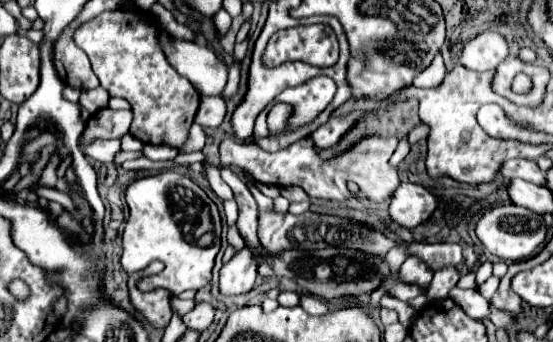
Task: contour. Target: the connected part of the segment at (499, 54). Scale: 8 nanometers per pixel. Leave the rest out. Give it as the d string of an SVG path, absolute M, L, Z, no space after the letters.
M481 33L464 46L460 62L466 68L483 72L495 70L509 54L507 41L499 33Z

